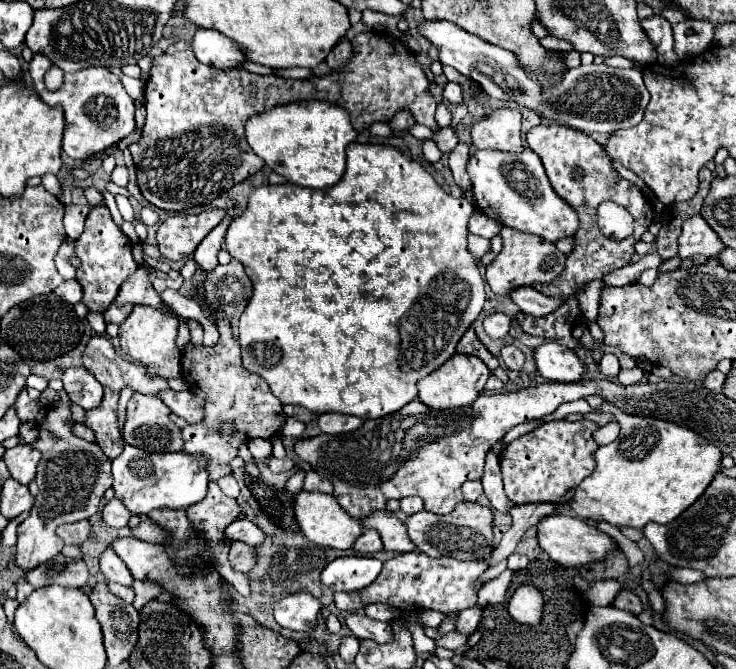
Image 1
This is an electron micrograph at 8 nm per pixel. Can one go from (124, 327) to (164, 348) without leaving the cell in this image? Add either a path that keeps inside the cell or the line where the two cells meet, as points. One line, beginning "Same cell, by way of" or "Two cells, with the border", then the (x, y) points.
Same cell, by way of (144, 337)

